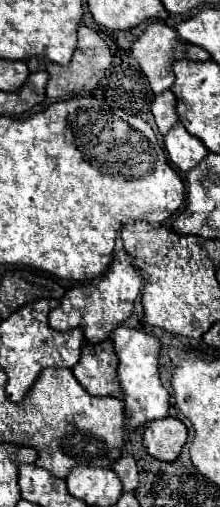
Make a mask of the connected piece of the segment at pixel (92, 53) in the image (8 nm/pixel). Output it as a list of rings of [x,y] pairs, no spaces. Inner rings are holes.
[[[81,25],[79,27],[79,45],[77,45],[77,51],[71,59],[69,65],[57,65],[49,59],[43,59],[43,57],[33,57],[27,61],[29,65],[29,71],[35,73],[35,71],[47,71],[49,73],[49,85],[47,85],[47,97],[51,99],[69,99],[69,97],[75,97],[75,95],[85,95],[85,93],[91,93],[99,79],[105,75],[105,71],[111,67],[111,53],[109,53],[109,47],[107,43],[101,39],[101,35],[95,31],[95,29],[89,29],[87,25]]]

